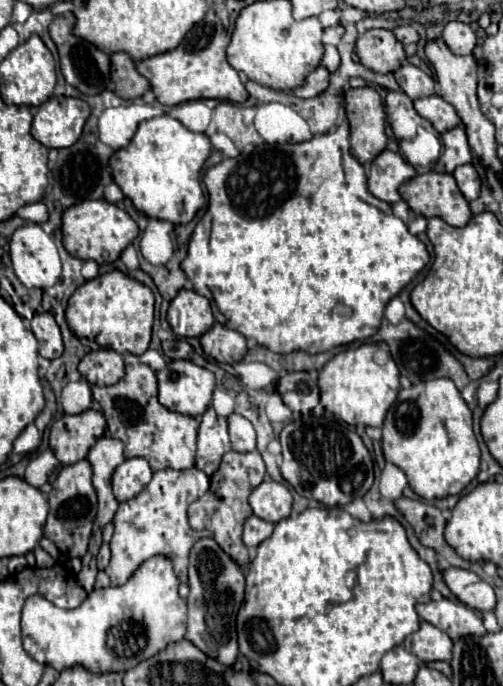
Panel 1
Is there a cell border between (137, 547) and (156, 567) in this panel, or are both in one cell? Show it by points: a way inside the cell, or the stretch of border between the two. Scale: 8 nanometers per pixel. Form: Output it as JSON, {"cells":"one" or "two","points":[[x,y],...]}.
{"cells":"two","points":[[110,586],[124,585],[144,561],[157,556],[164,556],[172,562],[174,573],[181,584]]}

